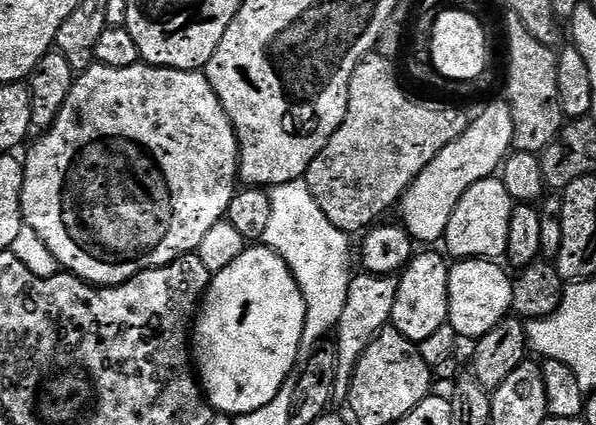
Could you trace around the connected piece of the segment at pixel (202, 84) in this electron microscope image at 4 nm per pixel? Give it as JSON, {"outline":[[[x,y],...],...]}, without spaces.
{"outline":[[[142,62],[127,69],[111,69],[110,67],[100,65],[91,66],[74,78],[71,93],[67,93],[67,101],[63,101],[63,109],[59,109],[59,117],[53,122],[51,129],[40,136],[34,143],[37,144],[30,149],[29,156],[24,156],[23,159],[25,176],[23,177],[23,193],[21,194],[21,218],[24,226],[35,229],[35,233],[39,233],[39,237],[43,237],[43,245],[47,245],[47,249],[51,249],[58,268],[64,269],[68,274],[78,275],[84,283],[91,283],[94,287],[114,287],[120,283],[127,282],[131,277],[135,277],[147,269],[166,267],[171,261],[175,261],[179,257],[194,254],[199,241],[203,241],[203,237],[207,232],[215,224],[222,222],[228,216],[231,201],[239,190],[239,144],[237,142],[237,134],[227,117],[227,113],[223,109],[223,105],[219,101],[219,97],[215,93],[215,89],[211,89],[208,79],[205,78],[201,71],[176,71],[175,69],[167,69],[166,67],[151,67]]]}

